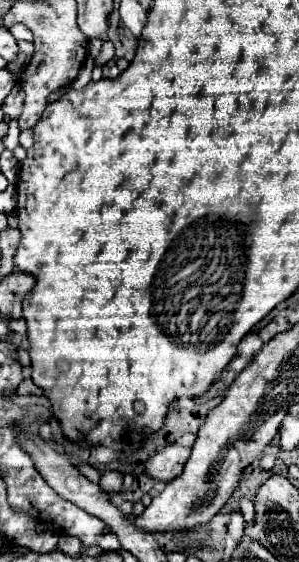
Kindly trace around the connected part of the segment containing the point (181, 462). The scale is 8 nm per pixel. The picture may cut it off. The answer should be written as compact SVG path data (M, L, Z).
M169 444L165 446L161 452L155 452L147 464L145 464L145 472L147 476L151 476L153 480L159 482L171 482L173 478L177 478L189 458L191 450L183 448L179 444Z

